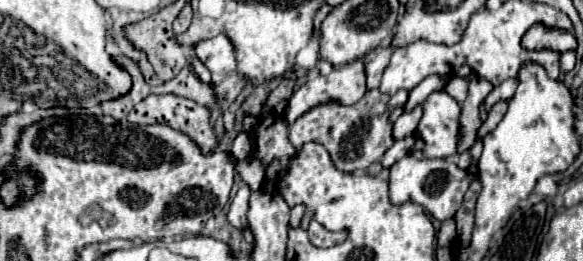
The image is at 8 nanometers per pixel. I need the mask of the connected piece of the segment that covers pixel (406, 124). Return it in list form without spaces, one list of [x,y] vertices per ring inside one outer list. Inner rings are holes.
[[[418,104],[414,110],[410,110],[410,112],[404,112],[396,122],[394,122],[394,138],[396,140],[400,140],[400,138],[404,138],[404,136],[408,136],[408,134],[414,134],[416,132],[416,128],[418,128],[418,122],[420,122],[420,118],[422,118],[422,104]]]

